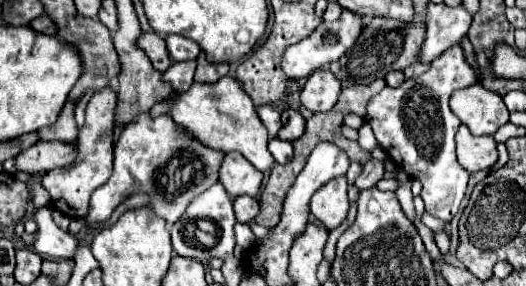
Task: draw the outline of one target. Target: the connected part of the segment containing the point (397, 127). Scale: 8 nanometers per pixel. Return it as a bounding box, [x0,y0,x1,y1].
[365,46,475,222]

